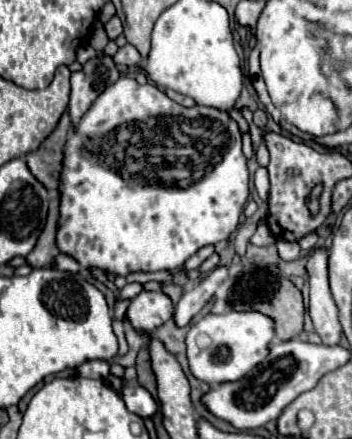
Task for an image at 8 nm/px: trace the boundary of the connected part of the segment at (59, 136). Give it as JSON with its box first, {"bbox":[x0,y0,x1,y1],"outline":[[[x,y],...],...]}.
{"bbox":[25,112,71,190],"outline":[[[67,112],[61,116],[55,132],[41,144],[37,152],[29,152],[25,156],[25,162],[31,170],[31,174],[47,188],[57,190],[59,178],[61,178],[61,162],[63,162],[63,150],[67,142],[67,134],[71,128],[71,120]]]}

